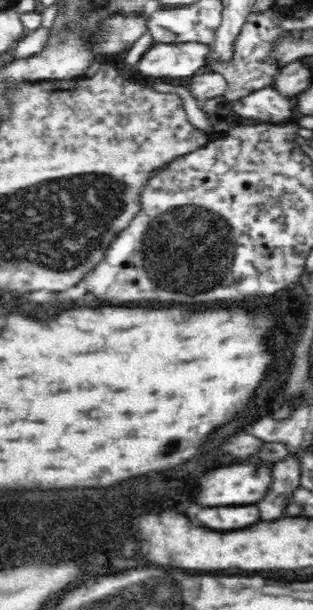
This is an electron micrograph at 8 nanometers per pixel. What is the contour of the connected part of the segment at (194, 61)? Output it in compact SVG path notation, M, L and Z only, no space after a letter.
M155 41L134 66L141 76L150 81L163 77L191 77L204 71L207 51L211 51L211 46L197 41Z

